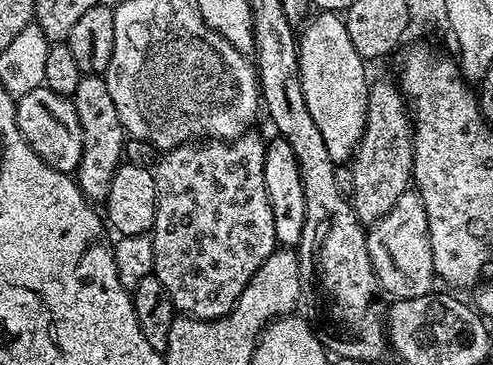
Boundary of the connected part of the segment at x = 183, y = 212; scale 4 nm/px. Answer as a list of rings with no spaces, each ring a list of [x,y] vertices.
[[[247,131],[240,137],[233,139],[210,139],[205,143],[187,143],[177,145],[175,149],[165,150],[158,161],[158,166],[153,166],[154,182],[156,183],[156,219],[150,241],[152,252],[155,256],[153,277],[164,283],[164,291],[172,299],[175,310],[179,314],[189,315],[196,319],[211,321],[217,317],[226,317],[234,310],[234,304],[240,299],[244,287],[260,271],[260,267],[272,255],[278,240],[276,239],[276,223],[272,219],[272,207],[268,201],[268,187],[264,187],[264,155],[266,154],[266,141],[255,131]]]

